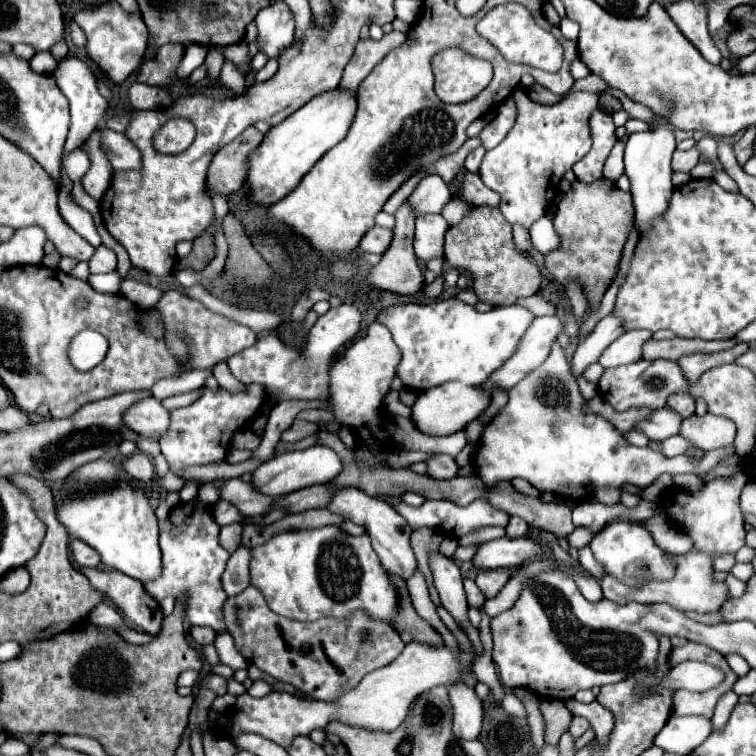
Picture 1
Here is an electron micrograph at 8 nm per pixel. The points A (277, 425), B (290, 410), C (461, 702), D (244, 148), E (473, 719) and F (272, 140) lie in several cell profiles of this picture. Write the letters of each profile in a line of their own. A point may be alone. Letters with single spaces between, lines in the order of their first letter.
A B
C E
D
F

